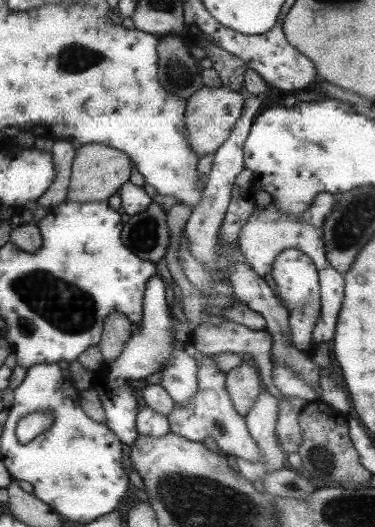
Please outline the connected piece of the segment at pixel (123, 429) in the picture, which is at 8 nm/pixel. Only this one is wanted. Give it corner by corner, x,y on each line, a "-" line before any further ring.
157,271
156,275
149,278
146,284
144,318
142,325
134,326
133,336
126,341
125,352
122,352
120,358
116,361
104,363
104,365
95,373
93,389
98,393
99,399
106,413
106,426
122,439
123,444
132,446
137,440
139,432
137,431
138,400
136,393
132,391
133,387
130,380
143,380
150,374
162,370
162,364
174,350
174,323
172,315
168,309
166,301
166,284
162,280
162,275

